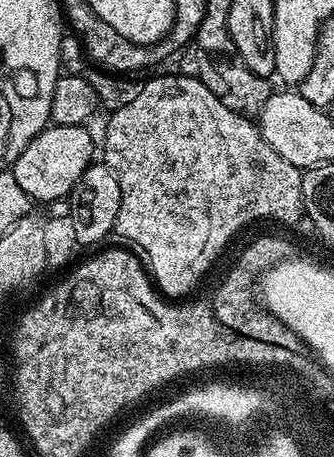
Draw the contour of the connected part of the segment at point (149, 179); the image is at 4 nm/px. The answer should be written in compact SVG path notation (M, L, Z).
M155 76L152 80L142 81L141 94L129 106L121 106L121 110L110 113L106 118L107 129L101 136L101 160L113 170L117 182L121 186L121 210L117 210L117 222L114 231L120 232L136 249L143 248L145 264L149 275L158 291L167 298L187 298L191 291L203 280L203 275L215 264L215 259L227 248L227 243L242 230L246 224L254 220L280 220L283 224L295 224L304 215L303 211L303 172L297 166L285 162L269 142L259 132L258 123L254 119L243 116L240 112L229 110L209 86L205 86L197 77Z

